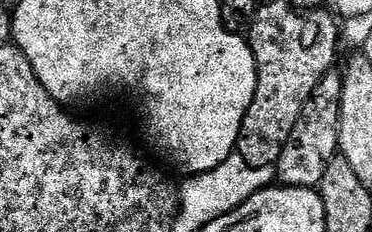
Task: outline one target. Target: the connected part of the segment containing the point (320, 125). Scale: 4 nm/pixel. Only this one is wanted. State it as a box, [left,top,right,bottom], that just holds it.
[277,68,343,187]

